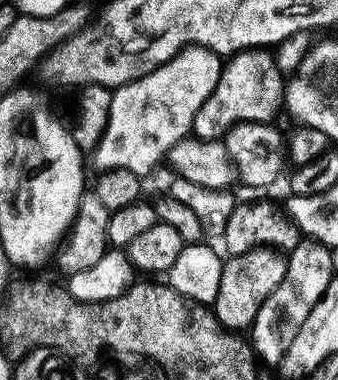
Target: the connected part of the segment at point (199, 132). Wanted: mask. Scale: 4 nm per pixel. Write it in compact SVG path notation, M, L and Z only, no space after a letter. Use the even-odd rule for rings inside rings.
M265 48L243 49L233 54L223 64L222 74L208 99L196 111L193 136L199 139L222 139L233 125L244 121L270 123L275 119L278 108L284 105L284 81L278 65L269 57Z

